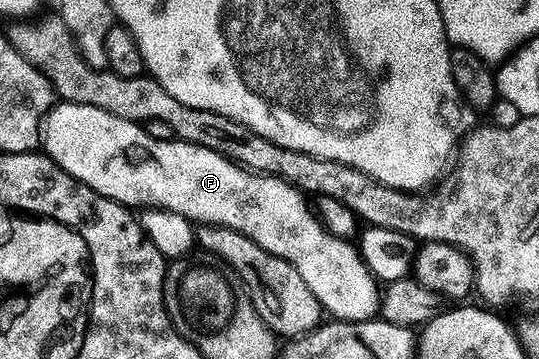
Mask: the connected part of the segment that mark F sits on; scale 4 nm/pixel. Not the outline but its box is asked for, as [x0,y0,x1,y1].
[42,102,380,322]

